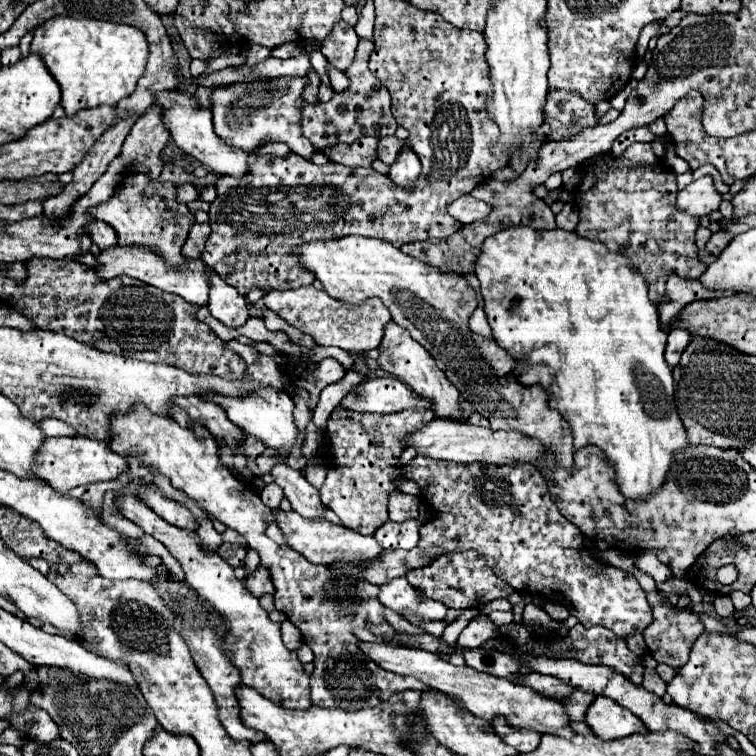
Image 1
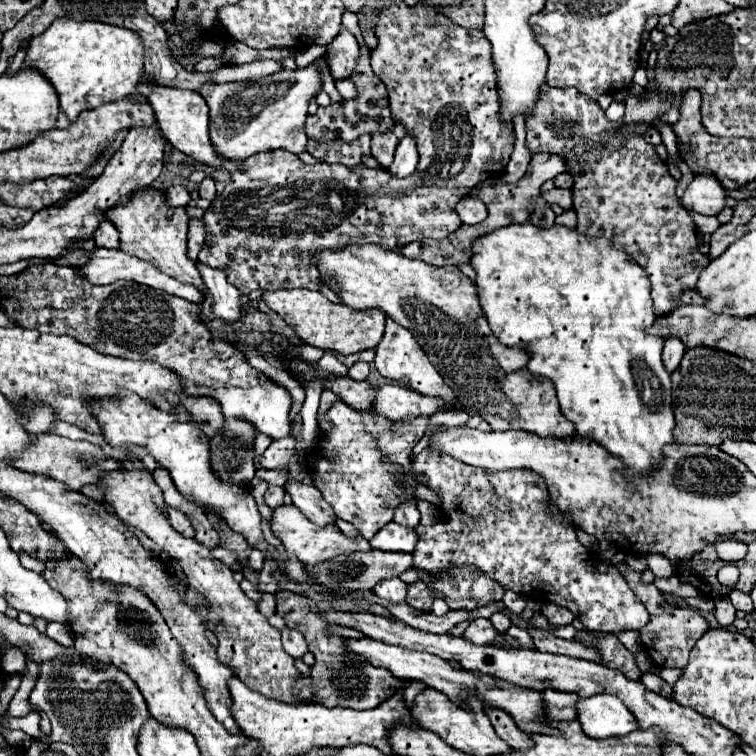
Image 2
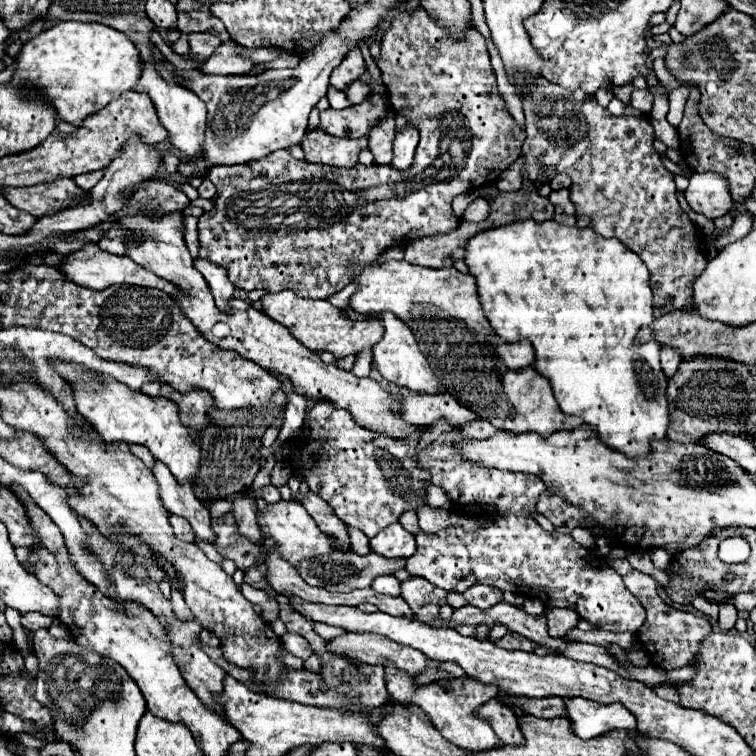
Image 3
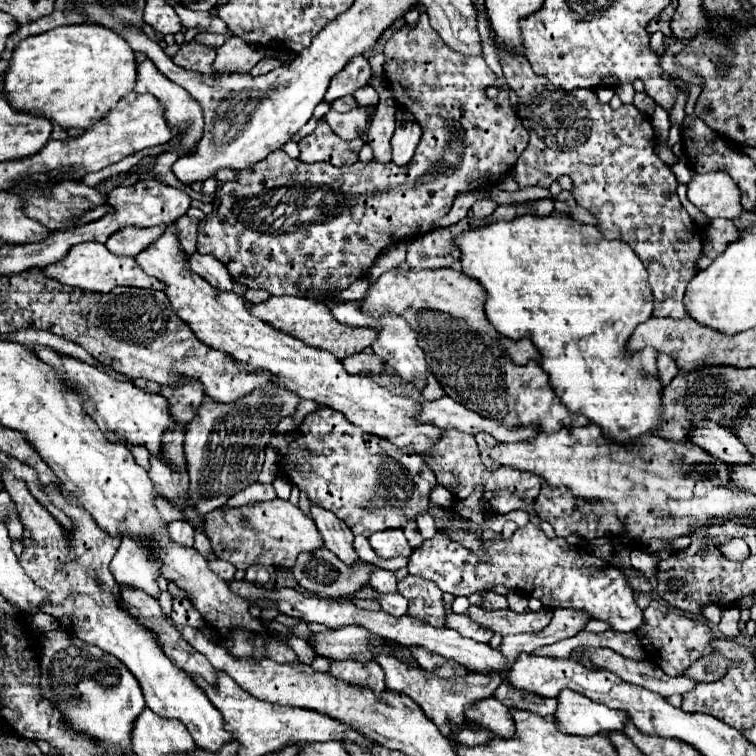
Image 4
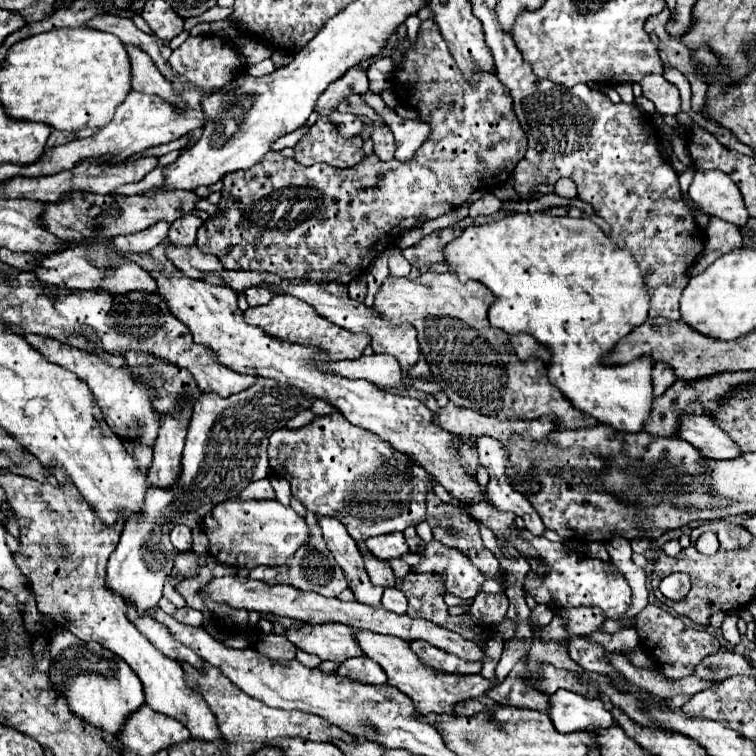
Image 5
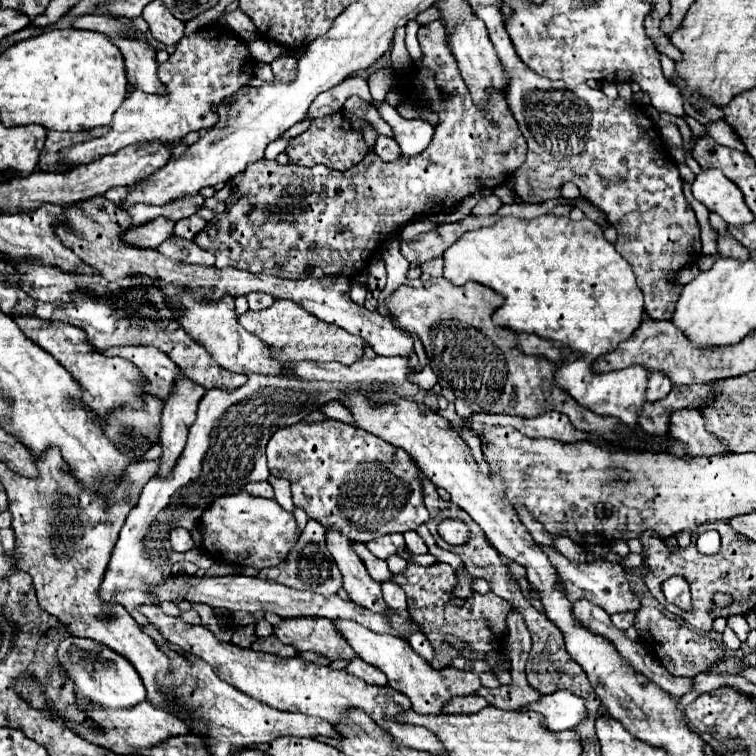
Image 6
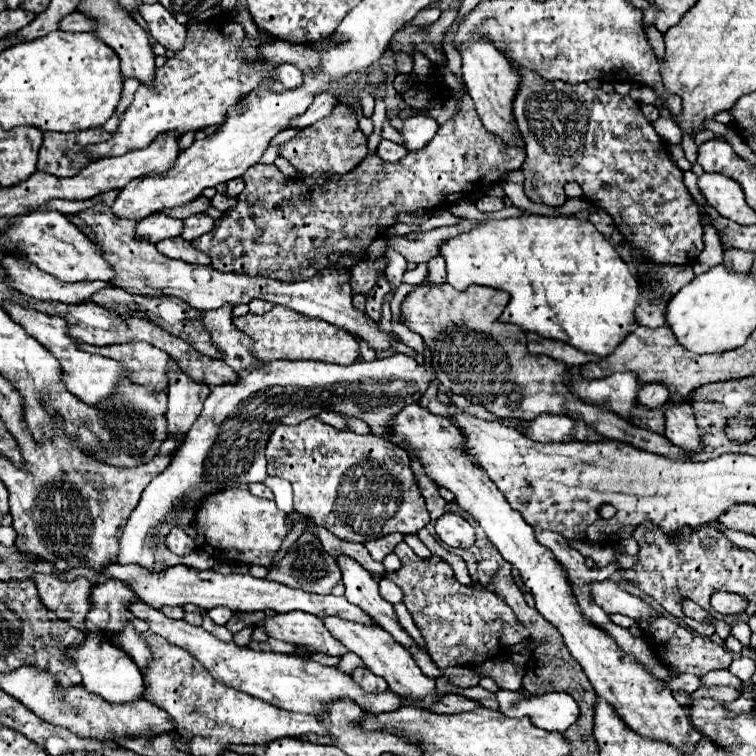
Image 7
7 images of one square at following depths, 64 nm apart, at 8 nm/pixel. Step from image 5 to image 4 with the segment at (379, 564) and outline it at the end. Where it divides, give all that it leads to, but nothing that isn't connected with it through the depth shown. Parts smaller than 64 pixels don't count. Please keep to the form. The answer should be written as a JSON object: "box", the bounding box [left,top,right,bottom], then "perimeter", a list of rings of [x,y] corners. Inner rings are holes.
{"box":[370,566,396,594],"perimeter":[[[374,566],[370,570],[370,586],[380,594],[396,592],[396,576],[392,570],[384,570],[384,568]]]}

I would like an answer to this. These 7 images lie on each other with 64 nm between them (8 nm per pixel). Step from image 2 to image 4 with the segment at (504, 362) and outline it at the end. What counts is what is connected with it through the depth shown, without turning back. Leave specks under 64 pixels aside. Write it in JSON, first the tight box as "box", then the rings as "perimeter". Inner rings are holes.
{"box":[506,338,542,364],"perimeter":[[[522,338],[522,340],[518,340],[518,342],[514,342],[508,350],[506,350],[506,354],[510,356],[510,360],[514,360],[514,364],[526,364],[526,362],[530,362],[530,360],[540,360],[542,358],[542,354],[536,350],[536,346],[532,344],[532,340],[530,338]]]}

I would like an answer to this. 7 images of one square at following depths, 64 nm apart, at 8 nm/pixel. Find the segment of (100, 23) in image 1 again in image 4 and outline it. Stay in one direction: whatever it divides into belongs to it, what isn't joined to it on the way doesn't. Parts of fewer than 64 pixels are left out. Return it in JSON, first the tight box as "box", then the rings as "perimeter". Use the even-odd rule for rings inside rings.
{"box":[2,24,134,130],"perimeter":[[[74,24],[20,40],[4,72],[2,94],[18,112],[42,116],[60,128],[88,130],[98,124],[118,100],[134,90],[134,50],[116,32],[96,24]]]}

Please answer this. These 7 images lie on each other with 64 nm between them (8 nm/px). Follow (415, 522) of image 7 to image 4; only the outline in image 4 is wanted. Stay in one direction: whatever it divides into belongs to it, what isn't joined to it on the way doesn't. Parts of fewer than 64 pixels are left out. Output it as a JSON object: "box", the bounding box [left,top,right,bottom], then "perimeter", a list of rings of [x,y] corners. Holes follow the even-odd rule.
{"box":[270,406,438,538],"perimeter":[[[322,406],[320,410],[308,414],[304,422],[290,434],[280,434],[270,440],[270,448],[278,452],[278,468],[280,474],[286,476],[292,484],[296,484],[302,492],[306,492],[312,504],[322,506],[324,510],[334,512],[354,534],[362,534],[370,538],[374,532],[404,528],[418,514],[426,512],[430,490],[438,484],[432,470],[428,470],[426,462],[412,452],[412,448],[396,448],[384,438],[362,432],[362,428],[354,426],[346,420],[344,414]]]}

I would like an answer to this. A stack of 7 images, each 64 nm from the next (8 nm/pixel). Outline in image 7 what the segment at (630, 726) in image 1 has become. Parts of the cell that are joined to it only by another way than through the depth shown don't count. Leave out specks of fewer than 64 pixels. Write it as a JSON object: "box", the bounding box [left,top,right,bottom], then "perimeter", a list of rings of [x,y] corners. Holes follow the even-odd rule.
{"box":[496,690,580,732],"perimeter":[[[498,690],[496,700],[504,716],[512,718],[528,716],[536,728],[548,732],[564,732],[580,716],[580,708],[574,702],[574,698],[564,692],[524,696],[522,692]]]}

